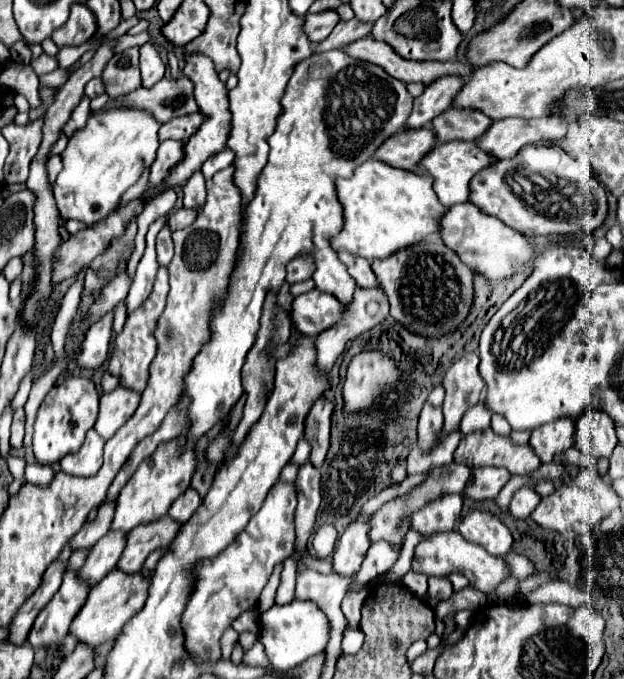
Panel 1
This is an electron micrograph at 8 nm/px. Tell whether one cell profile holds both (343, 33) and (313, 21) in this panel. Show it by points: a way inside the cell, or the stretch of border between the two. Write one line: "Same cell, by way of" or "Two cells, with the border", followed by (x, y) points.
Two cells, with the border (314, 44), (323, 42), (326, 38), (328, 38), (328, 36), (330, 36), (330, 34), (332, 33), (332, 30), (334, 30), (334, 28), (341, 21)

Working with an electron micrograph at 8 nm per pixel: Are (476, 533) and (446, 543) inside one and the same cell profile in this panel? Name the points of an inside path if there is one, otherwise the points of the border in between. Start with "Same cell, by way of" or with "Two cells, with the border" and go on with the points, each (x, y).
Two cells, with the border (455, 531), (458, 531), (464, 537), (464, 540), (467, 540), (469, 543), (477, 544), (484, 548), (489, 555), (505, 557)

